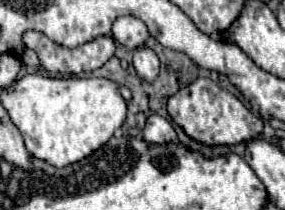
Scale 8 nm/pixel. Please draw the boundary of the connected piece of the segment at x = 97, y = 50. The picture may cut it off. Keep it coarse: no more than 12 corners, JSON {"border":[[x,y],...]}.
{"border":[[37,31],[23,43],[43,69],[67,75],[95,71],[115,53],[111,37],[65,49]]}

